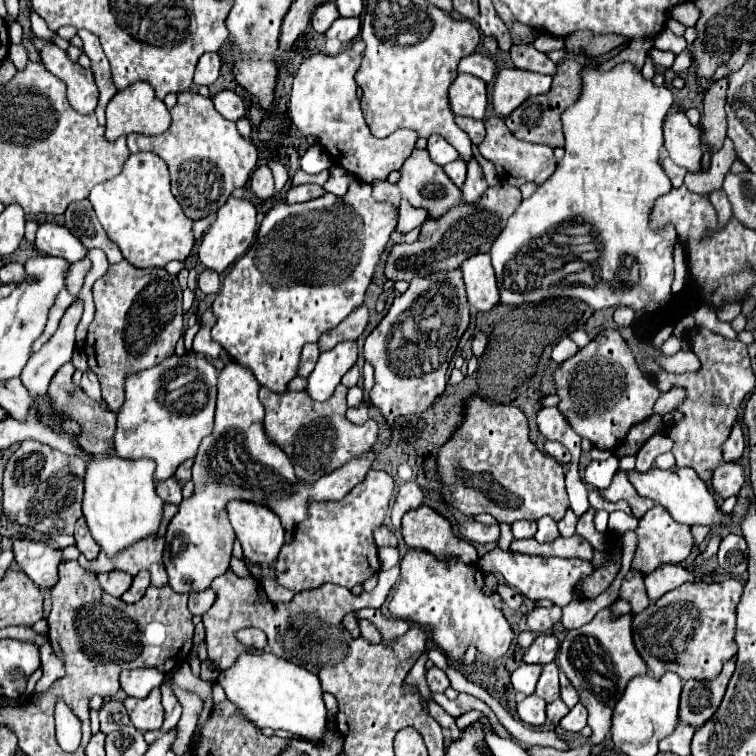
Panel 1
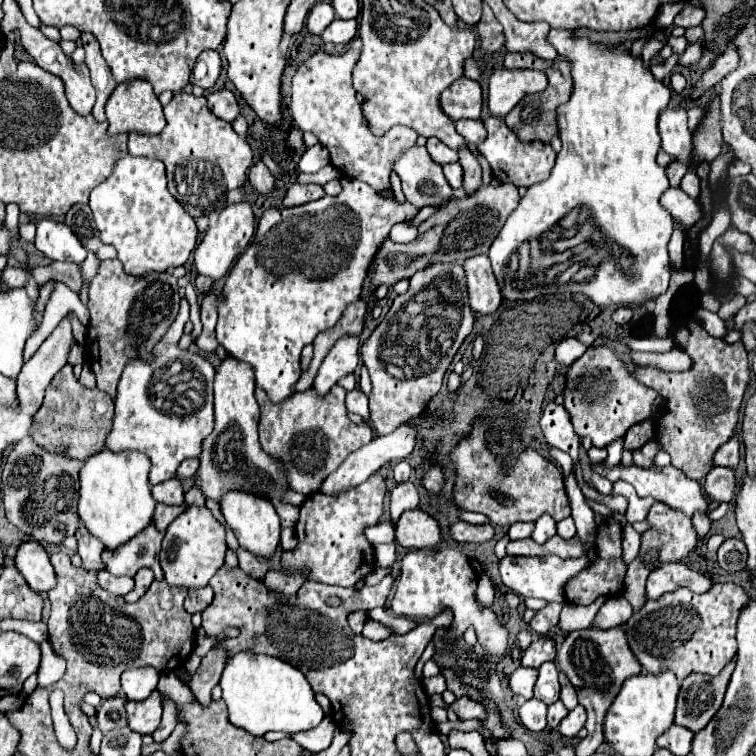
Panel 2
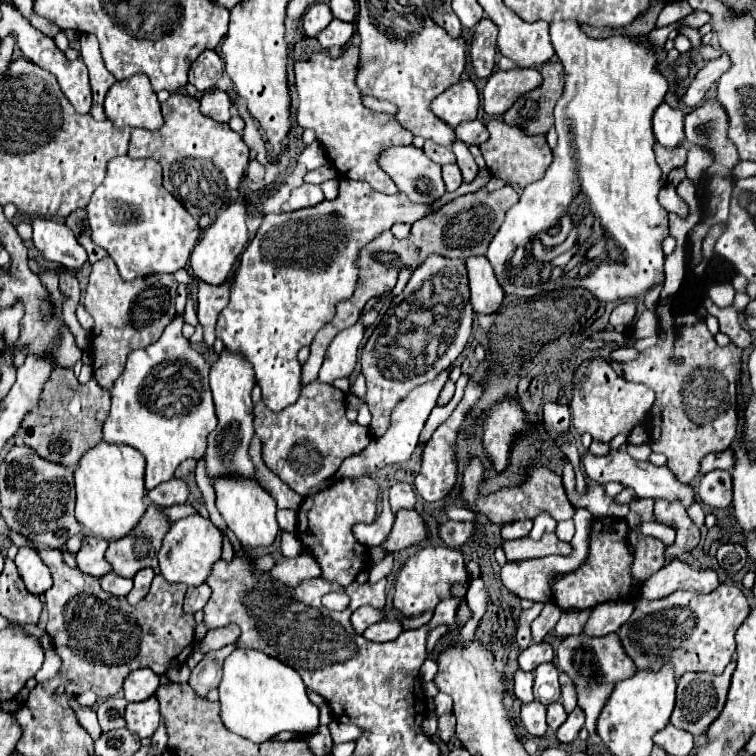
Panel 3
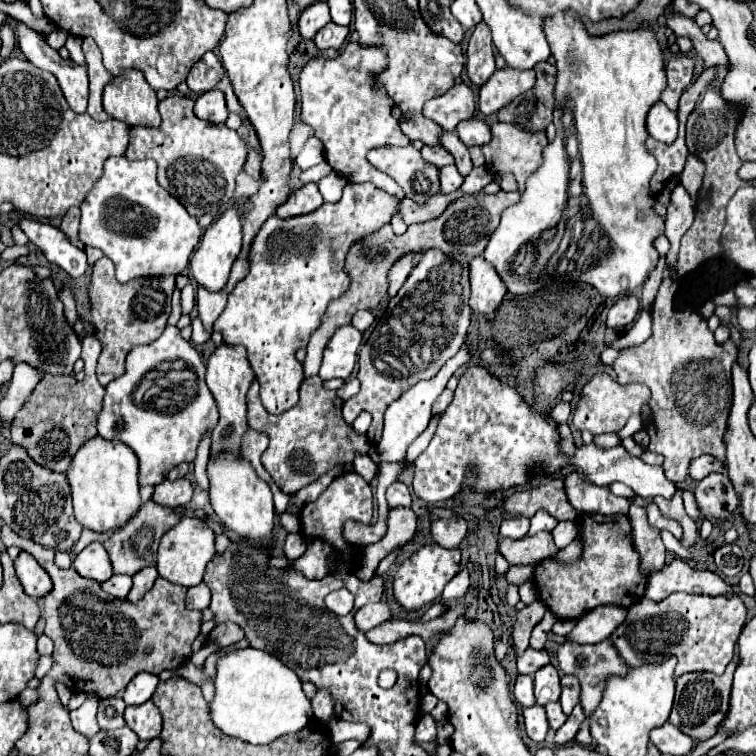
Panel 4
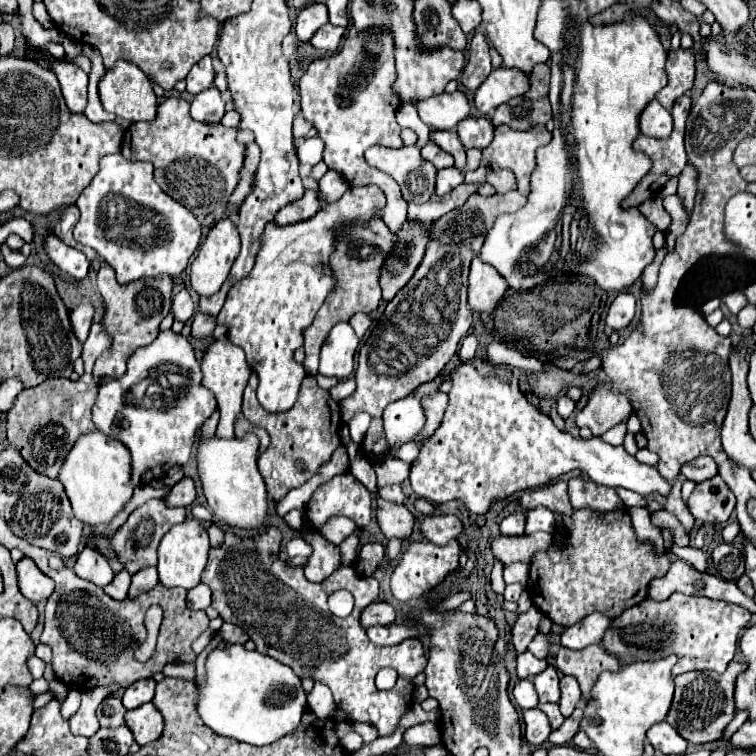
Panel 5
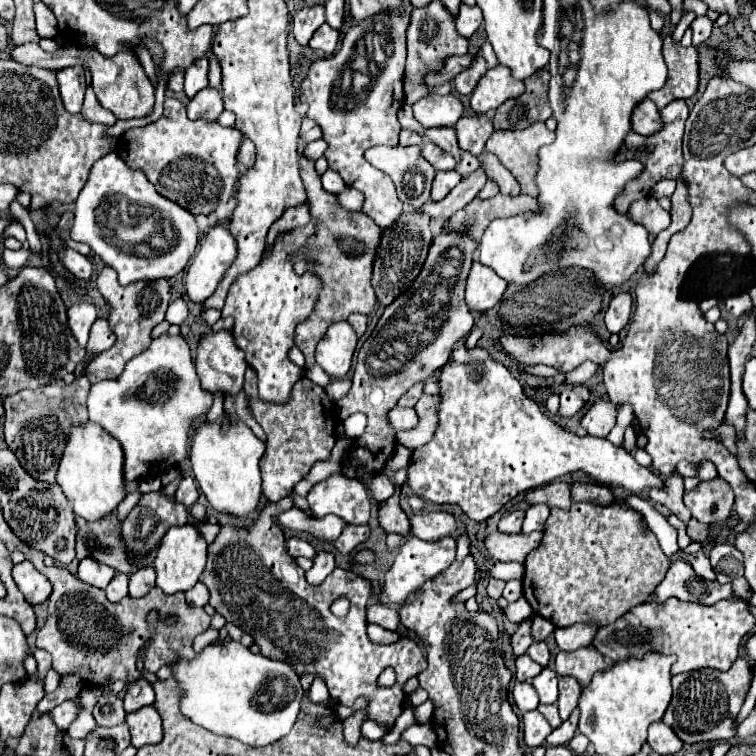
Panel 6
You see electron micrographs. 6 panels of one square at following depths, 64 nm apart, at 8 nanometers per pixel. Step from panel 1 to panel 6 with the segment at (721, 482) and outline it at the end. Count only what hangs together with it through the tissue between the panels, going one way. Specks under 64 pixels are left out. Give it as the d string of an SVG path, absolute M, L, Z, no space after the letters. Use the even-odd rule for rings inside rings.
M714 478L700 482L694 490L684 494L684 504L692 516L704 524L726 522L734 508L734 492L724 480Z

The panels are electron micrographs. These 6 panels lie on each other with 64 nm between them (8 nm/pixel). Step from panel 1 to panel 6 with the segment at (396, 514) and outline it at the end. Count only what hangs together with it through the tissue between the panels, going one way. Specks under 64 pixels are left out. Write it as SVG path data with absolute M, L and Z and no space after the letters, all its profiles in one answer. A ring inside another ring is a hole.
M374 476L372 486L370 486L370 492L372 492L372 498L380 502L380 500L388 500L390 496L394 496L396 488L394 488L394 484L390 484L386 478Z

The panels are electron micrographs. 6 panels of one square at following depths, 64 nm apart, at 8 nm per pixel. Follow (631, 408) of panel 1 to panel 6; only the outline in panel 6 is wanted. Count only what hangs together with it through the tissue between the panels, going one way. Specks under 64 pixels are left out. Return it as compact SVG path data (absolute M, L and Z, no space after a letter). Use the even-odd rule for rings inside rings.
M598 398L588 412L582 416L580 424L588 430L590 436L600 436L606 438L608 432L614 428L616 424L616 414L620 410L620 404L612 404L608 398Z

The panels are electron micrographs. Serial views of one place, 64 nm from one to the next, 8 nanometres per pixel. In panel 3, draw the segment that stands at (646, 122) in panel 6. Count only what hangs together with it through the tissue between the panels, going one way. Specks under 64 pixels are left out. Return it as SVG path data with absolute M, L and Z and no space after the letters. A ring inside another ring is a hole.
M660 104L652 118L652 128L656 132L656 142L664 148L678 148L684 136L684 112L680 108L670 108L668 104Z

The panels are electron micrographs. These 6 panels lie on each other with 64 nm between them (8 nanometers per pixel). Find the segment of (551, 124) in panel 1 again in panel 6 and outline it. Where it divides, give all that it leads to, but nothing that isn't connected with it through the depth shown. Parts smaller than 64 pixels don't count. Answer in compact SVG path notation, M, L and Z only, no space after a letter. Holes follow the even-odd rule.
M546 68L534 72L528 80L524 80L526 92L518 98L506 100L496 108L494 128L524 130L534 122L546 122L552 116L552 110L548 106L548 80L550 74Z

